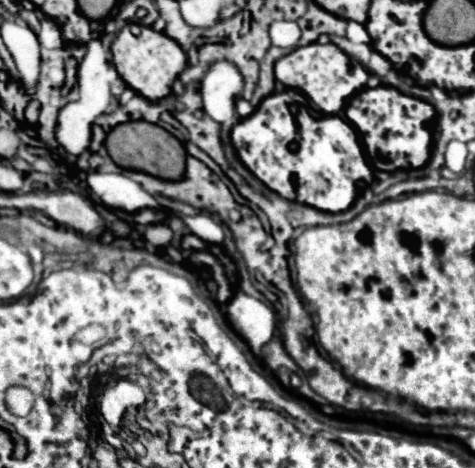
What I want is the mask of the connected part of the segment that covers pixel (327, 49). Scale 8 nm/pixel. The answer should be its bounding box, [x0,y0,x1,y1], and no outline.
[274,42,370,114]

